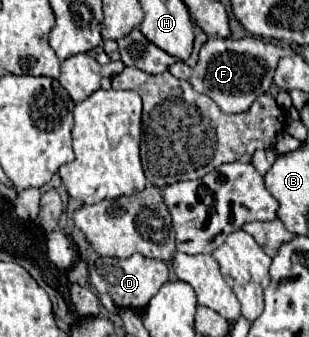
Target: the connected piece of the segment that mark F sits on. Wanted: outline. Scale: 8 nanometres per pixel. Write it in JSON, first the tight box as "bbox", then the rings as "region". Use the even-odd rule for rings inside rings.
{"bbox":[190,37,286,113],"region":[[[256,37],[208,39],[206,45],[200,49],[200,59],[198,65],[194,67],[190,83],[196,91],[214,99],[224,113],[240,113],[246,111],[258,95],[270,89],[276,63],[284,55],[286,55],[284,49],[272,43],[264,43],[262,39]]]}

